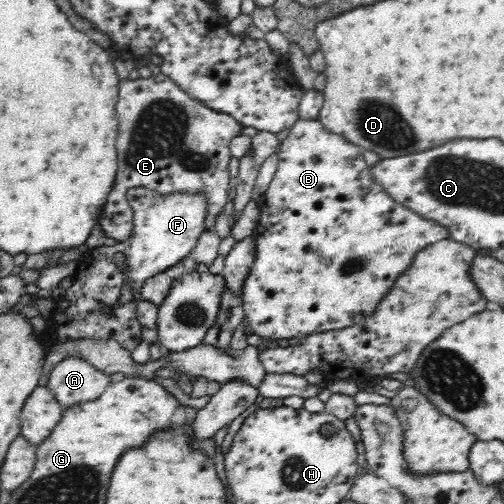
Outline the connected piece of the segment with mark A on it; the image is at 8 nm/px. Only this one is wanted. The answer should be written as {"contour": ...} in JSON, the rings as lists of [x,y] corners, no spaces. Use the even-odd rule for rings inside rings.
{"contour":[[[67,358],[52,370],[47,384],[66,410],[76,402],[96,398],[104,392],[110,381],[110,374],[98,370],[89,362]]]}

